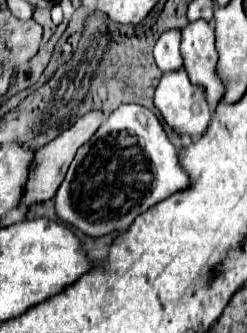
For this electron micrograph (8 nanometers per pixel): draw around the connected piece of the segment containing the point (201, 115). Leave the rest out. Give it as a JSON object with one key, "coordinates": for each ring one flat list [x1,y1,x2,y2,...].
{"coordinates":[[185,68,163,74,155,90,155,106,169,126,193,138,201,136,211,120,207,96,203,96,203,88,195,88,195,84,187,80]]}

